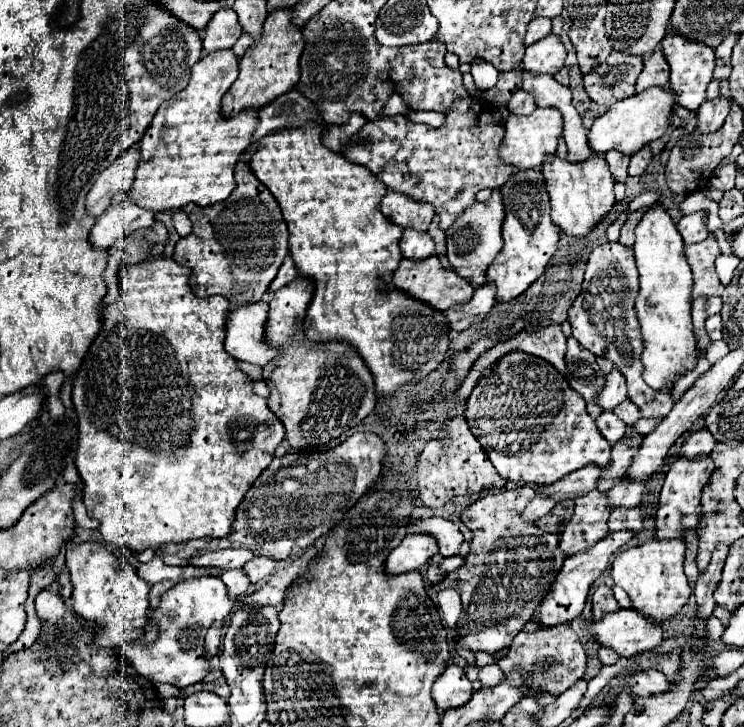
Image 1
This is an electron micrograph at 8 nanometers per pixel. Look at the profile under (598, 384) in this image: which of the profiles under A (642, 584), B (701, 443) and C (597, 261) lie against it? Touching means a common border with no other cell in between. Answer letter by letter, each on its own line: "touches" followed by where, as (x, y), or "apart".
A: apart
B: apart
C: touches (583, 345)

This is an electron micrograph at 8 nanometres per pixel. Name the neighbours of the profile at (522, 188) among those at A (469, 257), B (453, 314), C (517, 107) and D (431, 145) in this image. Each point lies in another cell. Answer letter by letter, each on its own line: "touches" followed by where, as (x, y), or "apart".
A: touches (501, 234)
B: touches (495, 290)
C: apart
D: touches (506, 181)

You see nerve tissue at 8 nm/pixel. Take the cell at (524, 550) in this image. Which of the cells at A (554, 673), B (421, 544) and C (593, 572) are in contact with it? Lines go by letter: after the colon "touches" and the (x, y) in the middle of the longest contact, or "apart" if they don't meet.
A: touches (516, 634)
B: apart
C: touches (549, 589)

